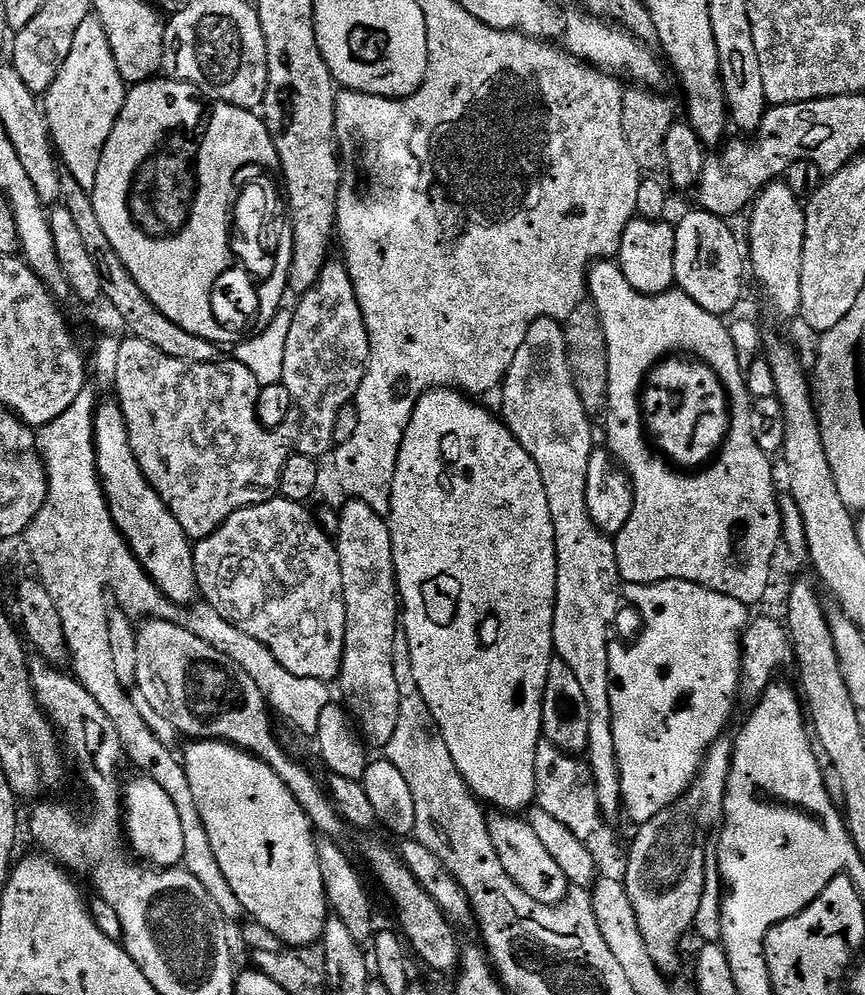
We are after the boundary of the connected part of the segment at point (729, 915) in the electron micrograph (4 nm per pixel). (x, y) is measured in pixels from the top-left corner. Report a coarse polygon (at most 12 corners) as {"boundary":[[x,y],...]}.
{"boundary":[[775,688],[734,737],[719,939],[760,972],[764,936],[838,872],[816,816],[766,792],[772,746],[806,724]]}

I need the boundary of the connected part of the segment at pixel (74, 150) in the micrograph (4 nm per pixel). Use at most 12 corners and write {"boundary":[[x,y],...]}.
{"boundary":[[82,22],[42,100],[51,143],[94,186],[126,85]]}

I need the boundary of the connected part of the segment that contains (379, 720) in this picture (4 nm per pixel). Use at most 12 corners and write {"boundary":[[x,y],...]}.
{"boundary":[[339,509],[343,707],[389,747],[402,689],[385,517]]}

